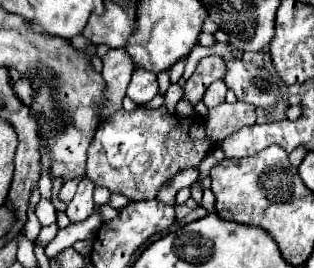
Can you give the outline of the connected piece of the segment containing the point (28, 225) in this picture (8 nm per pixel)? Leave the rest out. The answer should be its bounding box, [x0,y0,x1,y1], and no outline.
[24,205,42,242]

